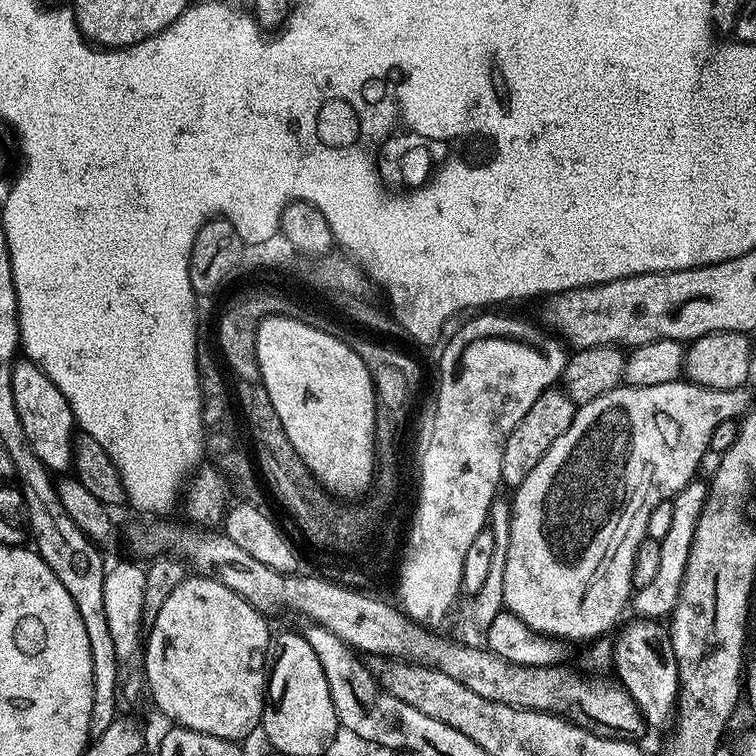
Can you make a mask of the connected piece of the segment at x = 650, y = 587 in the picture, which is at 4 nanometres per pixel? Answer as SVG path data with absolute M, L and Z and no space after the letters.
M695 478L677 493L670 504L672 512L670 514L670 522L665 536L661 537L660 550L660 566L656 576L651 580L647 586L639 588L635 591L632 604L635 611L638 613L640 609L644 610L639 614L641 617L650 620L660 620L670 612L671 607L674 606L675 599L680 593L683 576L686 572L687 558L689 557L689 550L691 548L694 532L699 517L702 515L704 505L708 495L708 484Z

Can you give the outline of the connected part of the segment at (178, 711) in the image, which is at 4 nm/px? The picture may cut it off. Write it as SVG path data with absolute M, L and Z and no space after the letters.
M193 574L186 575L185 580L178 579L171 585L170 594L158 613L157 621L154 622L152 631L147 633L148 649L144 652L144 680L148 683L147 695L156 703L156 711L160 713L165 721L173 725L173 729L181 732L193 732L199 736L206 736L209 740L216 741L221 746L235 746L245 744L253 739L260 730L260 717L264 715L264 698L268 695L268 672L272 668L272 653L274 651L274 639L272 640L272 628L267 616L263 616L258 609L250 606L246 598L234 590L228 589L214 579Z

